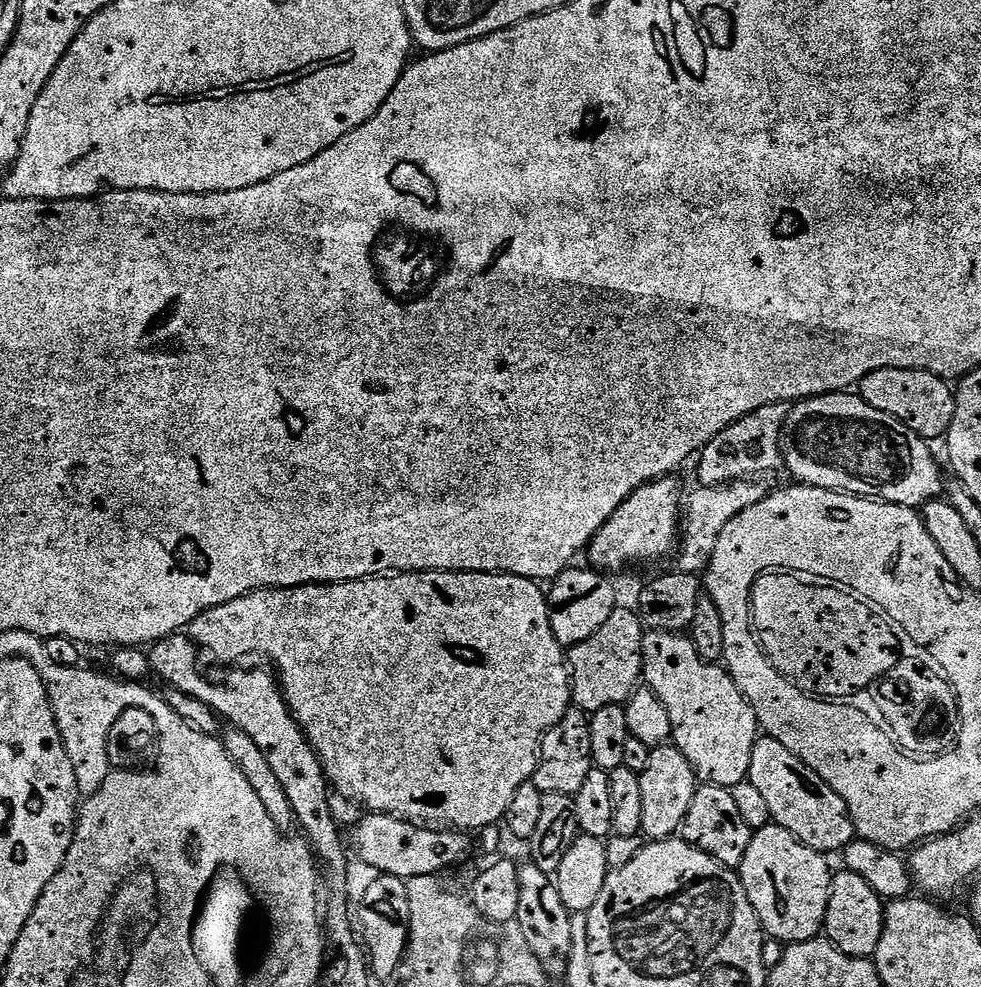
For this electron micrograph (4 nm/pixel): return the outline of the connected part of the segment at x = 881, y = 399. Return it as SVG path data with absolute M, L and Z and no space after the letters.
M883 368L874 370L858 385L858 395L874 410L898 418L914 434L924 440L936 442L936 439L947 437L948 427L952 424L956 398L954 388L945 377L930 374L924 368Z

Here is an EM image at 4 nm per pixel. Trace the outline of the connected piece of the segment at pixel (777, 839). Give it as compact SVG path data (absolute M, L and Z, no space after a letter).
M767 824L764 828L753 831L750 850L746 850L746 858L742 858L738 875L754 910L760 919L760 925L771 939L780 940L785 946L801 944L807 940L815 940L821 935L824 919L828 913L830 890L832 889L833 869L828 869L825 853L808 848L790 830L777 824Z

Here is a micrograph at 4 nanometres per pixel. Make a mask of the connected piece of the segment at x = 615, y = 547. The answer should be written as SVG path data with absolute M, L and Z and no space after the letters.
M675 475L663 476L660 480L643 484L626 502L622 502L622 506L618 506L618 510L614 510L606 526L602 526L602 530L598 530L596 537L588 543L587 563L593 569L620 572L631 560L660 560L677 551L682 491L676 479Z

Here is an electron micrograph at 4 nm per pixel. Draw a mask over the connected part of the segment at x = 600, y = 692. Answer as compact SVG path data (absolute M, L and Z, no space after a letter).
M617 606L610 618L586 642L567 649L568 671L572 677L572 704L586 713L602 710L602 706L627 704L641 687L644 675L644 621L635 611Z

